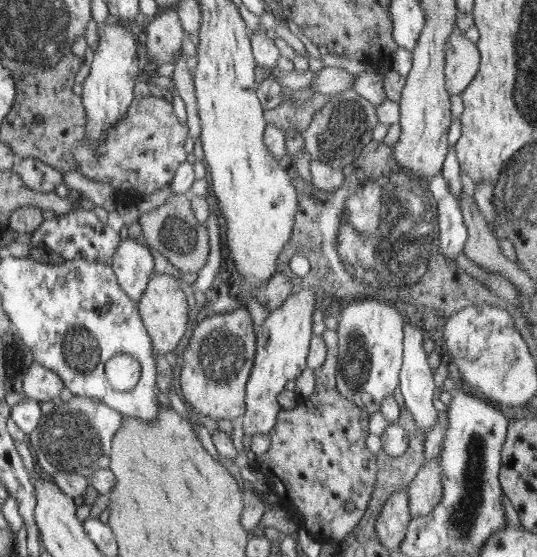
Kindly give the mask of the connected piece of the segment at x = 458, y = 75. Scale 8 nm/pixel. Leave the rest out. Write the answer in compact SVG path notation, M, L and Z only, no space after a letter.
M456 24L446 42L445 58L445 88L449 96L461 96L479 70L480 54L477 45Z

